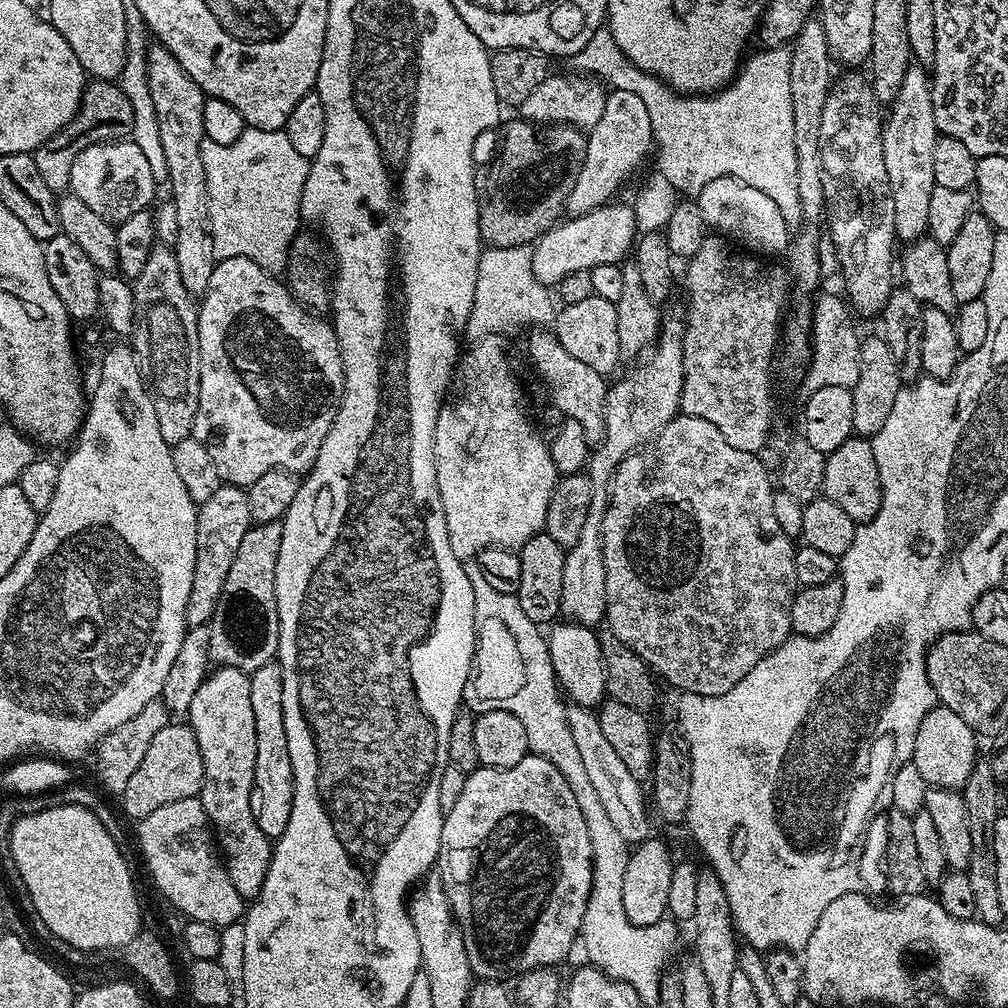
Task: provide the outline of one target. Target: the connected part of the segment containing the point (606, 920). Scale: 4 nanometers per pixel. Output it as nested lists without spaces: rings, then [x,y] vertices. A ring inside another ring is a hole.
[[[475,562],[465,563],[464,569],[466,578],[470,578],[470,590],[474,590],[476,656],[472,660],[470,683],[464,689],[463,707],[470,709],[473,714],[494,710],[506,710],[514,714],[514,718],[526,726],[529,753],[546,757],[554,762],[554,766],[558,766],[558,770],[562,770],[562,778],[566,778],[582,810],[593,850],[592,892],[585,906],[582,927],[587,963],[593,968],[601,968],[610,978],[634,986],[645,1006],[655,1005],[660,993],[660,980],[676,952],[677,925],[671,919],[661,918],[650,926],[639,928],[626,918],[622,906],[622,878],[624,864],[630,855],[630,845],[624,841],[622,834],[618,834],[606,809],[602,807],[574,737],[570,735],[570,722],[566,722],[566,700],[556,682],[545,633],[541,625],[526,618],[526,610],[522,610],[515,596],[502,594],[494,590],[494,586],[488,585]]]

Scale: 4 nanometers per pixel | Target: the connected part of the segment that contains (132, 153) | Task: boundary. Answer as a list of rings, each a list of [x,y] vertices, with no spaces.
[[[131,138],[114,140],[106,144],[91,144],[86,150],[82,150],[74,158],[74,166],[70,170],[70,182],[68,183],[70,192],[86,202],[91,210],[94,210],[99,217],[109,221],[109,223],[119,226],[130,214],[138,214],[149,207],[148,203],[156,196],[158,181],[154,178],[154,173],[150,171],[150,166],[146,163],[146,157],[142,155],[142,150]]]

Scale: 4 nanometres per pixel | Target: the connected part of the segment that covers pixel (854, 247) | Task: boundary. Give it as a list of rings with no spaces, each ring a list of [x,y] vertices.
[[[856,70],[845,72],[848,73],[841,80],[839,77],[833,83],[826,98],[826,106],[822,109],[820,149],[824,171],[824,210],[826,221],[832,227],[836,256],[840,259],[841,270],[844,271],[844,288],[849,296],[847,299],[857,313],[860,311],[864,316],[876,318],[881,315],[894,289],[892,272],[894,276],[894,253],[898,248],[894,230],[894,198],[890,194],[890,178],[886,178],[886,158],[882,158],[885,117],[882,115],[882,105],[872,89],[871,79],[867,75],[859,76],[856,73],[859,71]]]

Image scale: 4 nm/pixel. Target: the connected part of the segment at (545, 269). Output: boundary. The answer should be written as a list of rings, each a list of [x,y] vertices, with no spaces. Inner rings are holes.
[[[609,202],[584,216],[574,216],[548,229],[532,248],[534,278],[549,286],[559,285],[566,274],[574,270],[590,270],[603,264],[620,264],[624,255],[633,251],[638,231],[633,209],[626,203]]]

